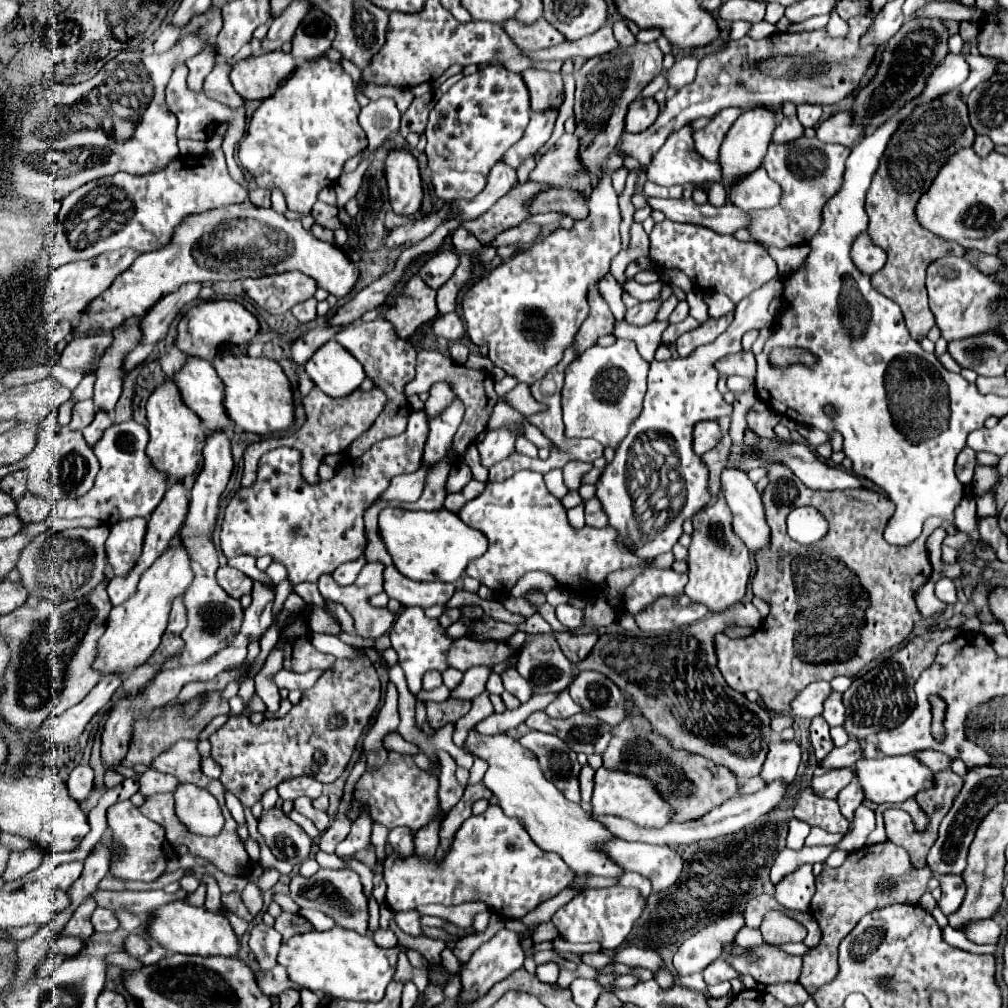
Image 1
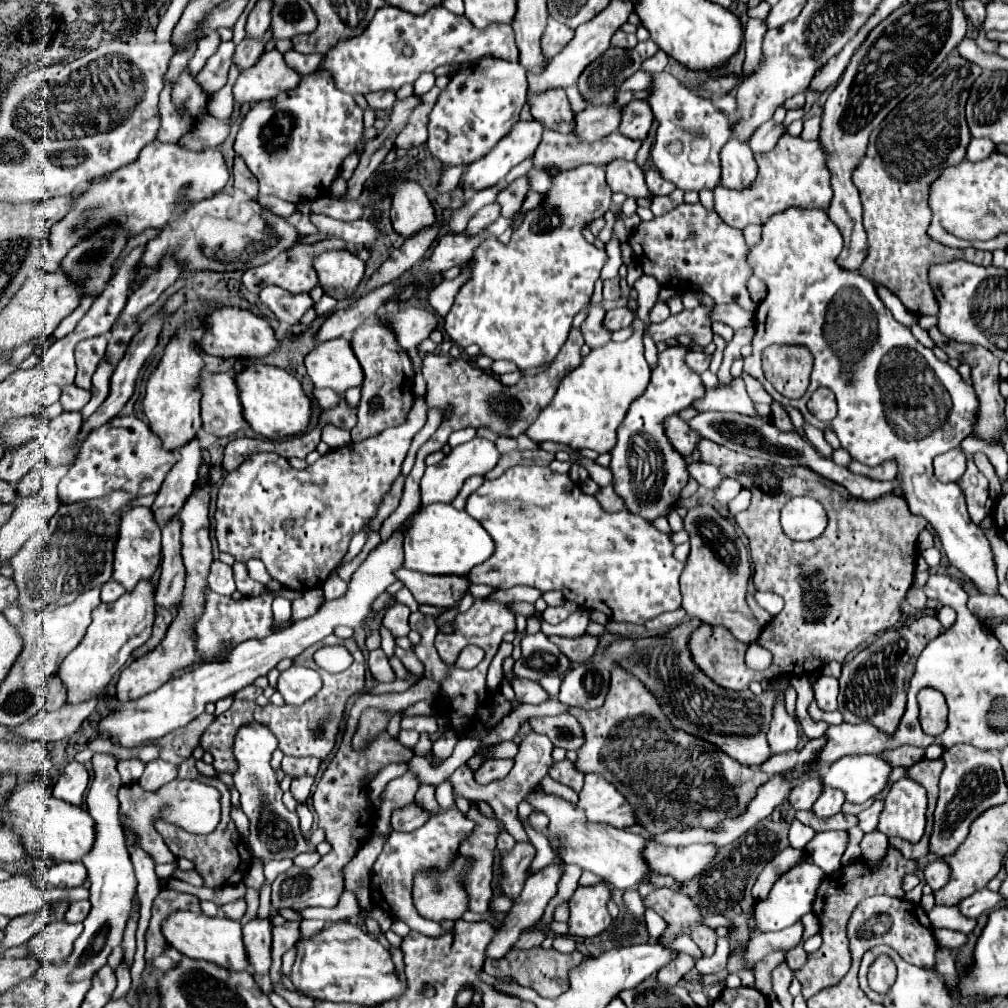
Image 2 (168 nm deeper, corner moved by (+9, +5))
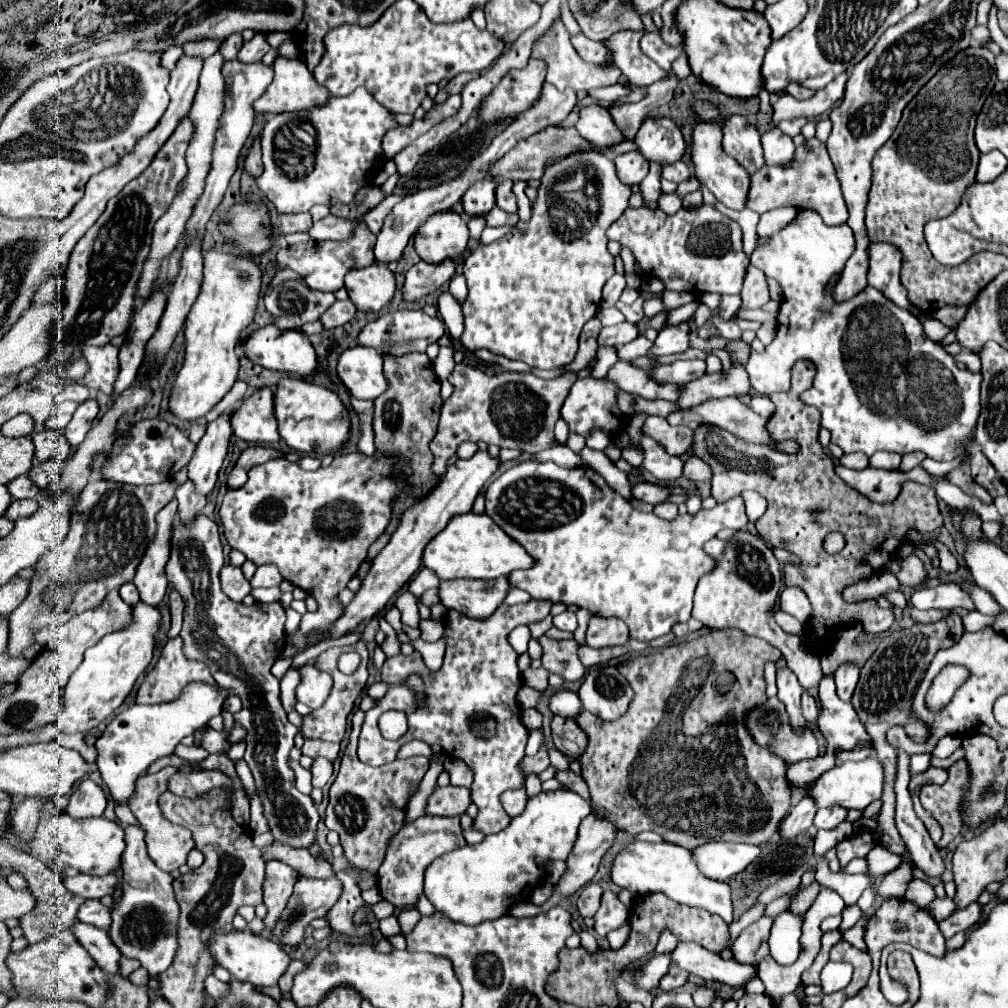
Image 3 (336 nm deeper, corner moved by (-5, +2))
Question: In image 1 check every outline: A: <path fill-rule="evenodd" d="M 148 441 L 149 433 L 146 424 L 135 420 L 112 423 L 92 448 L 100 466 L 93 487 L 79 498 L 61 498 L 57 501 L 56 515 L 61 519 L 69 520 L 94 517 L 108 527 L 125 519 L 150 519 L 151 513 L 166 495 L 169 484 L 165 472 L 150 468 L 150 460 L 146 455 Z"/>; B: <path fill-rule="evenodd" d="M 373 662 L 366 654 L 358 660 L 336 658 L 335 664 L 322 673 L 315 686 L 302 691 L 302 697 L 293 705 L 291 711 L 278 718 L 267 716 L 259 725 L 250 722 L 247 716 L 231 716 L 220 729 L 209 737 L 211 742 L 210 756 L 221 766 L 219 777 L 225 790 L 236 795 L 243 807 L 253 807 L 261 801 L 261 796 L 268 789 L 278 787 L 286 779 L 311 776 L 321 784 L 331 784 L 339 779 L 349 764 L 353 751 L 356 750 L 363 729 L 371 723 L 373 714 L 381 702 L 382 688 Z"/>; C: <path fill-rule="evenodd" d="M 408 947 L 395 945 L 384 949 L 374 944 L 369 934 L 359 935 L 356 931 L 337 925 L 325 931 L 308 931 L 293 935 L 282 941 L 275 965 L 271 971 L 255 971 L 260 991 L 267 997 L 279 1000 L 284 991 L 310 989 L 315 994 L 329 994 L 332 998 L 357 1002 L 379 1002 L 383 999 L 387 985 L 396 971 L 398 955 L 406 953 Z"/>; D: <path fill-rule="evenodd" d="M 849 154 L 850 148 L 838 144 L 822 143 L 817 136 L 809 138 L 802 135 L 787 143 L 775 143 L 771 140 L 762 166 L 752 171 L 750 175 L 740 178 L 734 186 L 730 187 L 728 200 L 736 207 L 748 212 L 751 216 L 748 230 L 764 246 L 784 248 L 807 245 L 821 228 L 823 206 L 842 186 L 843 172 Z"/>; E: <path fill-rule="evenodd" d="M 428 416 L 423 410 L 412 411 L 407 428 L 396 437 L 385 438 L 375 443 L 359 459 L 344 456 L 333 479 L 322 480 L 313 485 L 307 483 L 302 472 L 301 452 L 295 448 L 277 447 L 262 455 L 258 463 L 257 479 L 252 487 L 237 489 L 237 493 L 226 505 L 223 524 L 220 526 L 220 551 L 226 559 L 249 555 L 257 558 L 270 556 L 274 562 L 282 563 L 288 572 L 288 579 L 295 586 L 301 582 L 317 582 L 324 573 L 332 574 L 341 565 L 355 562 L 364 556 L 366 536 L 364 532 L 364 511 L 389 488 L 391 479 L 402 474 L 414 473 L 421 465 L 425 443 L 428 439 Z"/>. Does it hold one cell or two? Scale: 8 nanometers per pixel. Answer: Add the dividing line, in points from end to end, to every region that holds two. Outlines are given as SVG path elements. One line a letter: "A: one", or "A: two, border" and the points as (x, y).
A: one
B: one
C: two, border (278, 965), (280, 964), (286, 971), (286, 975), (302, 988)
D: two, border (761, 166), (780, 187), (782, 191), (781, 197), (774, 206), (754, 209), (748, 212)
E: one

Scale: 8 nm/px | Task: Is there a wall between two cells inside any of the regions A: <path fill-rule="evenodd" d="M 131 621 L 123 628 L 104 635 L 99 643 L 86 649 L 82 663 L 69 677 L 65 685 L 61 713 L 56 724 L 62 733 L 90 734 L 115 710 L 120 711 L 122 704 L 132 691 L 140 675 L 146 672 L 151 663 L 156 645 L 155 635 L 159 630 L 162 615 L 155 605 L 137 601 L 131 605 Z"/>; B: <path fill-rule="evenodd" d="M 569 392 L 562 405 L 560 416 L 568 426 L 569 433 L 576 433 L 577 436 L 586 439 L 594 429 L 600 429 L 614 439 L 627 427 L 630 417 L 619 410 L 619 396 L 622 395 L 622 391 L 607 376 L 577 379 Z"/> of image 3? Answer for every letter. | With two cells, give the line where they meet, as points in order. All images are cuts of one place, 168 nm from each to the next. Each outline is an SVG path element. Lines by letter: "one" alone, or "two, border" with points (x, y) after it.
A: one
B: one

